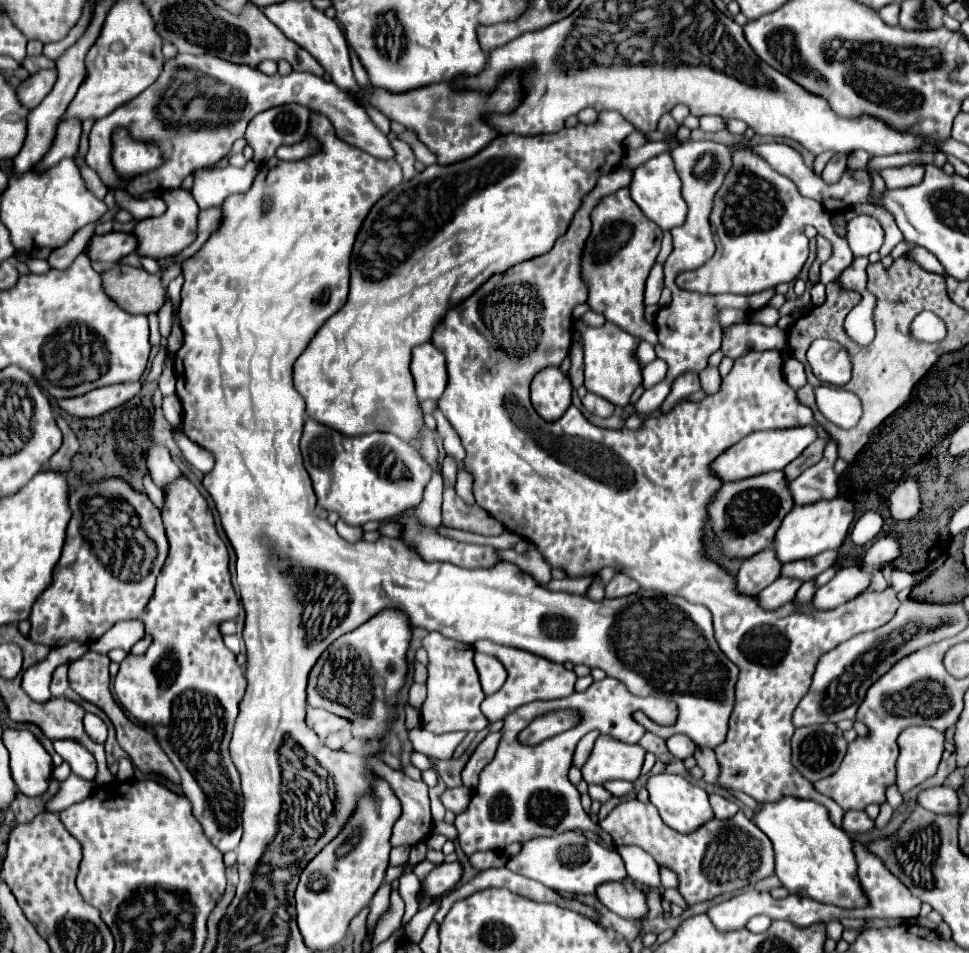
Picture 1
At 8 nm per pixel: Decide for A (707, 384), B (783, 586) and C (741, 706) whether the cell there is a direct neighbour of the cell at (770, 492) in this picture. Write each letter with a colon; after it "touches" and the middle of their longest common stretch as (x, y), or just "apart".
A: apart
B: apart
C: touches (712, 500)

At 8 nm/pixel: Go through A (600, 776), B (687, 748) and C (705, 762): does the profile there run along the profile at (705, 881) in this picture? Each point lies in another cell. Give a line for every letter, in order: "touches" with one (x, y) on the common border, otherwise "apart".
A: apart
B: apart
C: apart

